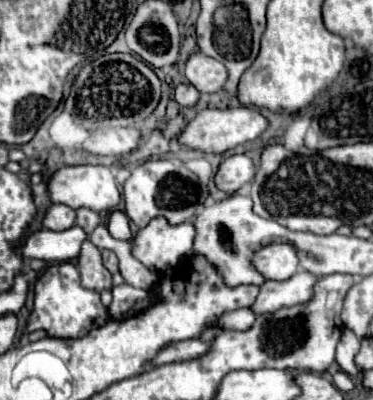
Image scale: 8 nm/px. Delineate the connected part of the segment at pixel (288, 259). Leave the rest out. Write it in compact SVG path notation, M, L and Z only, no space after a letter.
M270 244L254 252L252 266L266 280L288 280L298 272L298 256L294 246L288 244Z

